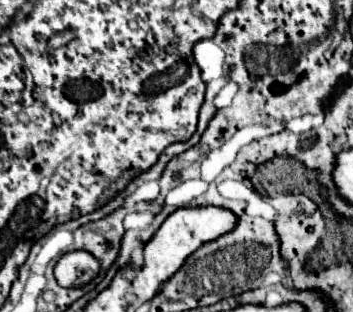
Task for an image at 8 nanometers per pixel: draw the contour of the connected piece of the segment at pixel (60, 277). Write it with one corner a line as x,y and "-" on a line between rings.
70,251
60,257
60,261
54,267
54,275
60,287
72,289
72,287
84,287
90,283
98,273
102,265
100,261
86,253
86,251

